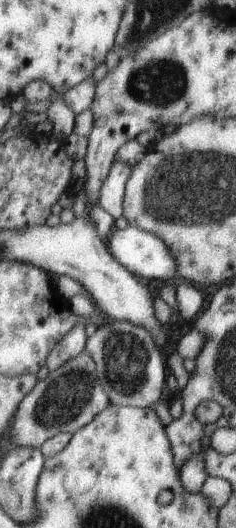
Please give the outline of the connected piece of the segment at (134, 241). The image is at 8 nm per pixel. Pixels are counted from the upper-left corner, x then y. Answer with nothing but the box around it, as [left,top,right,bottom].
[106,224,178,282]

